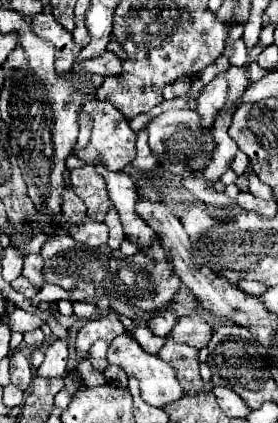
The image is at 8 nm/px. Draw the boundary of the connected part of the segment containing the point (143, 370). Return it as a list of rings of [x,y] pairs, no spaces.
[[[123,333],[119,335],[117,339],[113,339],[113,343],[109,345],[107,349],[107,361],[111,365],[117,365],[121,367],[127,375],[133,375],[135,379],[139,379],[139,385],[141,385],[141,397],[145,403],[149,405],[155,405],[155,407],[163,407],[171,401],[177,401],[181,399],[181,385],[177,383],[177,377],[175,377],[175,371],[173,367],[169,367],[169,363],[165,363],[163,359],[155,357],[155,355],[149,355],[141,349],[141,345],[131,337],[131,333]]]

